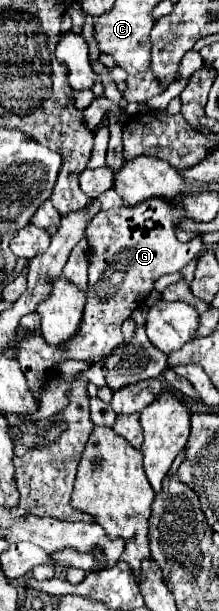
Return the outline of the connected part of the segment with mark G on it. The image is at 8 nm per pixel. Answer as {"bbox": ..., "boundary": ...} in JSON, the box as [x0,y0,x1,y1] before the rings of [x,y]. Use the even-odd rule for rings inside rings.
{"bbox":[16,200,202,402],"boundary":[[[148,200],[146,204],[138,204],[138,208],[120,206],[112,210],[102,210],[100,216],[86,228],[88,242],[88,294],[86,306],[80,320],[80,328],[74,338],[64,344],[52,346],[46,344],[42,334],[28,332],[20,340],[20,348],[16,360],[20,362],[22,372],[28,378],[28,388],[34,394],[36,402],[40,392],[46,390],[50,374],[58,364],[66,360],[84,360],[88,364],[100,362],[104,356],[112,352],[118,344],[122,344],[122,322],[130,318],[132,310],[138,308],[154,288],[154,282],[170,272],[180,272],[190,260],[194,260],[202,250],[202,240],[194,238],[190,242],[176,240],[176,224],[184,218],[184,208],[174,208],[164,200]]]}

